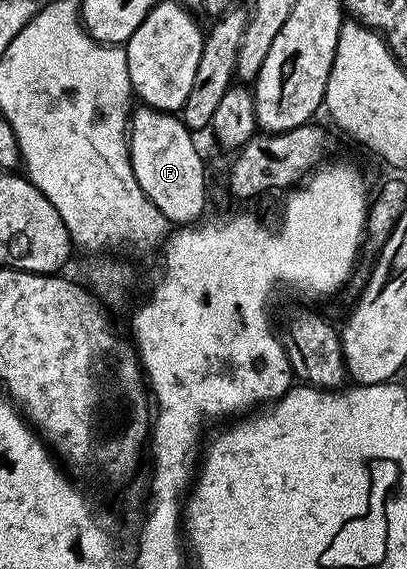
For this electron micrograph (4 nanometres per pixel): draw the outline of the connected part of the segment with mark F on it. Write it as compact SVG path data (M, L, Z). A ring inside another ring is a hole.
M139 108L130 114L128 130L130 162L136 183L140 183L144 195L156 203L167 222L178 227L189 226L197 222L206 209L206 165L194 142L195 134L186 128L181 116L173 112Z

